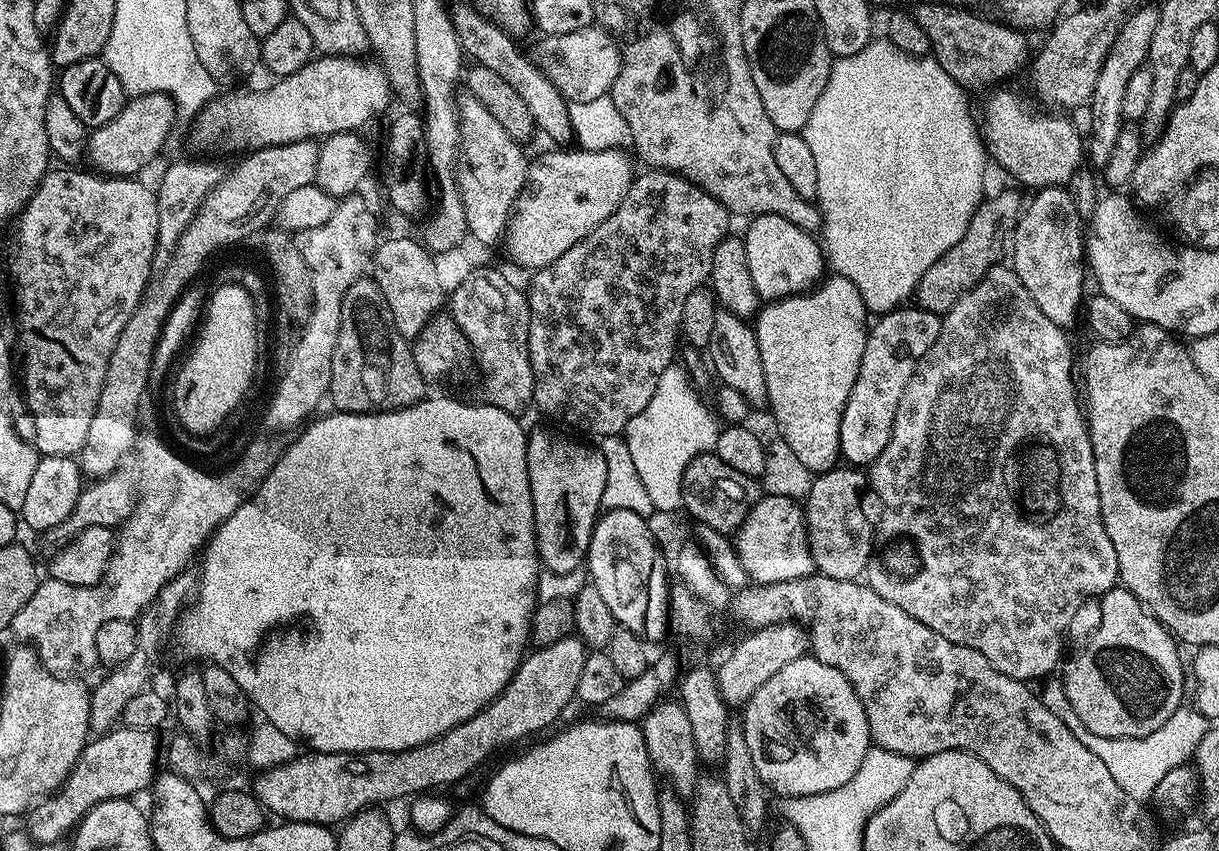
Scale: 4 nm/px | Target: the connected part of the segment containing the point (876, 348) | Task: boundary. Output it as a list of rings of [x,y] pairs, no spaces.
[[[901,306],[893,308],[891,312],[883,313],[880,320],[871,325],[866,342],[866,350],[862,354],[862,362],[858,370],[858,378],[850,390],[850,398],[846,398],[846,406],[842,410],[842,422],[840,423],[840,456],[849,465],[868,466],[873,460],[886,450],[886,446],[892,437],[894,418],[898,414],[898,406],[902,402],[902,394],[910,382],[910,378],[916,373],[916,366],[920,359],[934,346],[934,342],[940,333],[941,317],[935,312],[928,312],[919,306]]]

